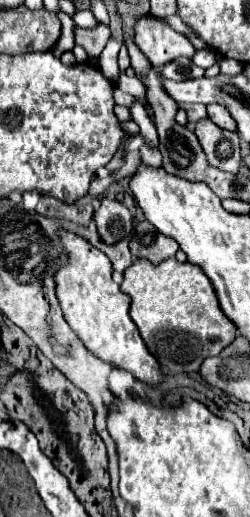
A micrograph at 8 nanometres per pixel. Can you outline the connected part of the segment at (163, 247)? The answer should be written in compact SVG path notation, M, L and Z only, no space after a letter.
M148 220L140 222L134 228L134 236L130 240L130 252L136 258L146 258L152 264L160 264L162 260L172 258L176 250L178 250L176 240L160 234Z

